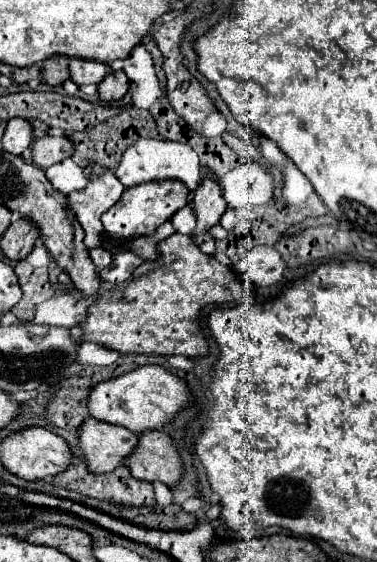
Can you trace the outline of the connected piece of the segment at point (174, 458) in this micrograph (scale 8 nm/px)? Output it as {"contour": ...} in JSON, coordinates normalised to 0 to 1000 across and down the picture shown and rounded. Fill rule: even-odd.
{"contour":[[[390,767],[369,778],[363,802],[342,813],[337,831],[347,845],[379,856],[422,856],[443,867],[469,863],[485,849],[485,820],[454,785],[432,767]]]}

